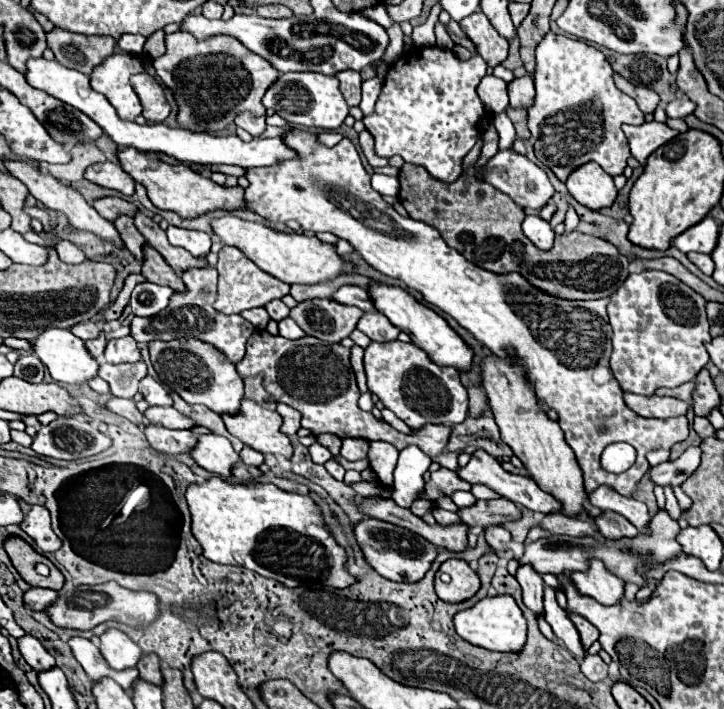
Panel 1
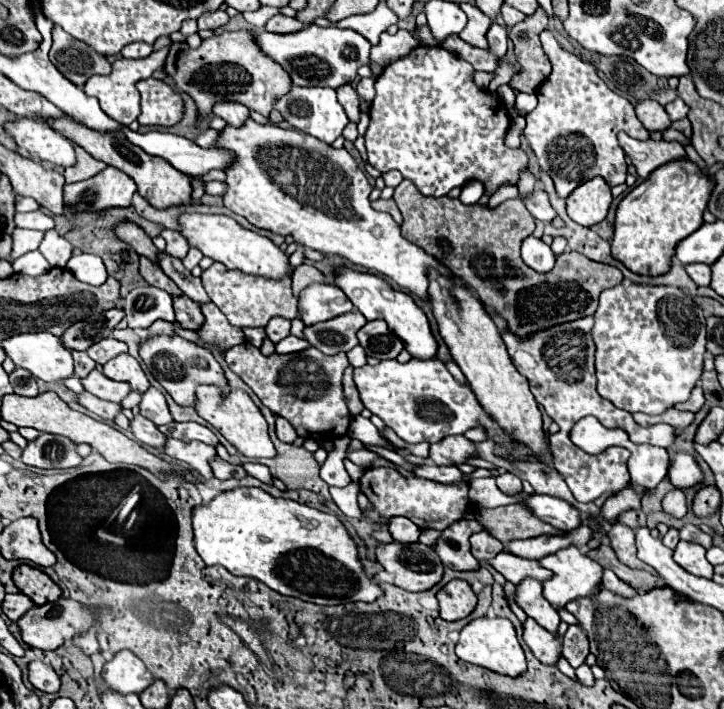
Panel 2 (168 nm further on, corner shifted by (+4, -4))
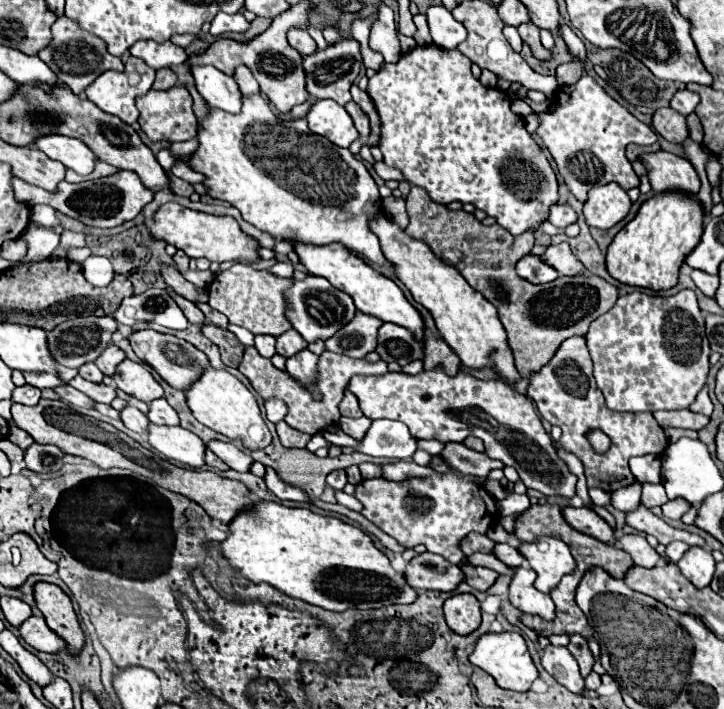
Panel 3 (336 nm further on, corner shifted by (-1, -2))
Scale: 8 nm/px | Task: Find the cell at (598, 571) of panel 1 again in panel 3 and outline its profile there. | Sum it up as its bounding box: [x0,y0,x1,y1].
[520,536,576,594]

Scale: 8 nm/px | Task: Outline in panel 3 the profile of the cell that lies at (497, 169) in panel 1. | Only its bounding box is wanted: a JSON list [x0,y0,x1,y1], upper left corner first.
[548,204,576,228]

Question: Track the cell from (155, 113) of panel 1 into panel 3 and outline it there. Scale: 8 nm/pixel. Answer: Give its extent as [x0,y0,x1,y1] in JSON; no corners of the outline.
[136,86,198,142]

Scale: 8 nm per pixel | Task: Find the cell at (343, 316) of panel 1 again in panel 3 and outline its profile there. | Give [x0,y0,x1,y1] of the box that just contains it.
[324,312,382,358]

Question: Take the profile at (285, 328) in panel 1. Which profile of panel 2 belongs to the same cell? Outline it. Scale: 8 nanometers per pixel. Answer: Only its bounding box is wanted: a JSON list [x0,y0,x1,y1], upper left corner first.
[277,336,309,354]

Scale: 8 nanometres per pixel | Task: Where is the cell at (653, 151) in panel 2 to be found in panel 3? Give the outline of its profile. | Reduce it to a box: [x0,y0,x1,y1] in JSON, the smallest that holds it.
[640,150,700,194]

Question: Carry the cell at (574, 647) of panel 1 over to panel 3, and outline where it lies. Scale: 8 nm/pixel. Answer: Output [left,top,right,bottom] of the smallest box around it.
[510,568,554,620]

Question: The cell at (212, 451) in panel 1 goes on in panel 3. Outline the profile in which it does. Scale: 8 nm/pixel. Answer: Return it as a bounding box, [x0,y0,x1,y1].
[148,424,206,468]

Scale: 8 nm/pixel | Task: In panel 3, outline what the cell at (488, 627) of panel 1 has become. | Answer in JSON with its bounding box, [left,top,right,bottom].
[468,632,538,692]

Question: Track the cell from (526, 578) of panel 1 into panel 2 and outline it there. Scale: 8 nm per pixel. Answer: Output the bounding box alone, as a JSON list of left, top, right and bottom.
[523,620,561,666]

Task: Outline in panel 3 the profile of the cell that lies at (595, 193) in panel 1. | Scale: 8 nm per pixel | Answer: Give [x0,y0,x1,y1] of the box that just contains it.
[584,182,630,230]

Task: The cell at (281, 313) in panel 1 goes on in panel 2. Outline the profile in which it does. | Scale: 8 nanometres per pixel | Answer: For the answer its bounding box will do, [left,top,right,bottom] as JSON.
[267,318,291,344]

